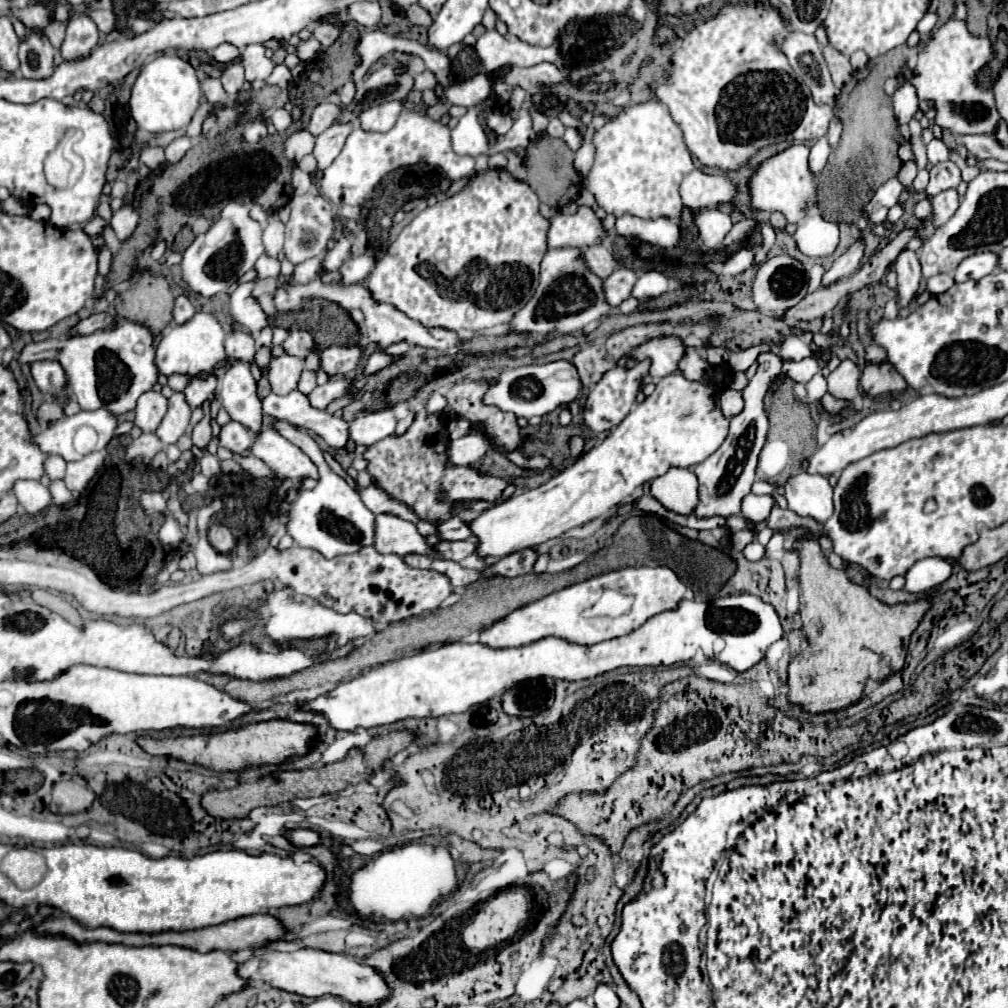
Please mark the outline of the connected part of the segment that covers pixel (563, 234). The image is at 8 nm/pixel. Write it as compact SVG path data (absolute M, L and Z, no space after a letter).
M579 206L575 214L555 214L549 228L549 248L587 248L605 242L609 232L603 220L589 206Z

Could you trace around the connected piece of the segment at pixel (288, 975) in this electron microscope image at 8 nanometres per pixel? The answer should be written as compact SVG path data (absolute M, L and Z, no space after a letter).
M299 948L295 952L263 950L261 956L253 956L251 960L239 964L237 974L249 982L265 982L269 986L299 996L315 998L323 994L333 994L363 1006L377 1006L385 996L389 996L389 986L371 966L357 962L353 956L347 954L333 954L315 948Z

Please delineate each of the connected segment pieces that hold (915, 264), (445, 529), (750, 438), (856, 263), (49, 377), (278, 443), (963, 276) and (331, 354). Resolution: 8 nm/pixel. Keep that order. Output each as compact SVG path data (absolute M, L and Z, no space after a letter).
M901 250L895 260L895 270L897 270L897 292L901 298L901 306L907 306L917 296L921 280L921 264L917 252Z
M459 514L441 522L437 530L439 530L439 538L443 538L443 540L467 540L467 538L473 536L467 520Z
M759 354L757 362L759 362L757 374L741 390L745 408L731 420L731 430L727 440L719 446L717 452L713 452L709 458L705 458L701 464L695 466L695 474L699 478L699 504L695 508L695 516L699 518L741 514L741 498L745 498L745 494L751 492L751 486L755 482L757 458L769 432L769 420L763 408L763 396L769 390L771 382L781 374L781 360L777 358L777 354Z
M859 238L859 240L857 240L841 258L837 258L837 260L833 262L833 266L825 272L823 284L831 284L831 282L835 282L835 280L839 280L839 278L843 278L843 276L851 276L853 272L857 272L859 266L861 266L863 256L865 256L865 240Z
M49 360L35 362L31 366L31 374L43 394L57 396L67 386L67 378L65 378L65 372L59 362L49 362Z
M263 428L255 434L251 444L251 454L261 458L279 478L319 478L315 464L307 458L307 454L291 444L285 436L277 434L273 428Z
M981 252L965 258L955 270L955 282L965 282L969 278L983 278L997 268L995 252Z
M329 346L319 352L321 358L321 368L333 376L333 374L349 374L355 370L357 362L361 356L361 348L341 348L341 346Z

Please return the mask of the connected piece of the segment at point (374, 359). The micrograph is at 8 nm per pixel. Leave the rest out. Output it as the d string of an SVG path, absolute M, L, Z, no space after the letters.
M377 350L377 352L375 352L375 354L371 354L371 358L367 360L365 374L373 374L373 372L377 372L377 370L385 368L389 362L391 362L391 356L385 356L385 354L381 354L381 350Z

